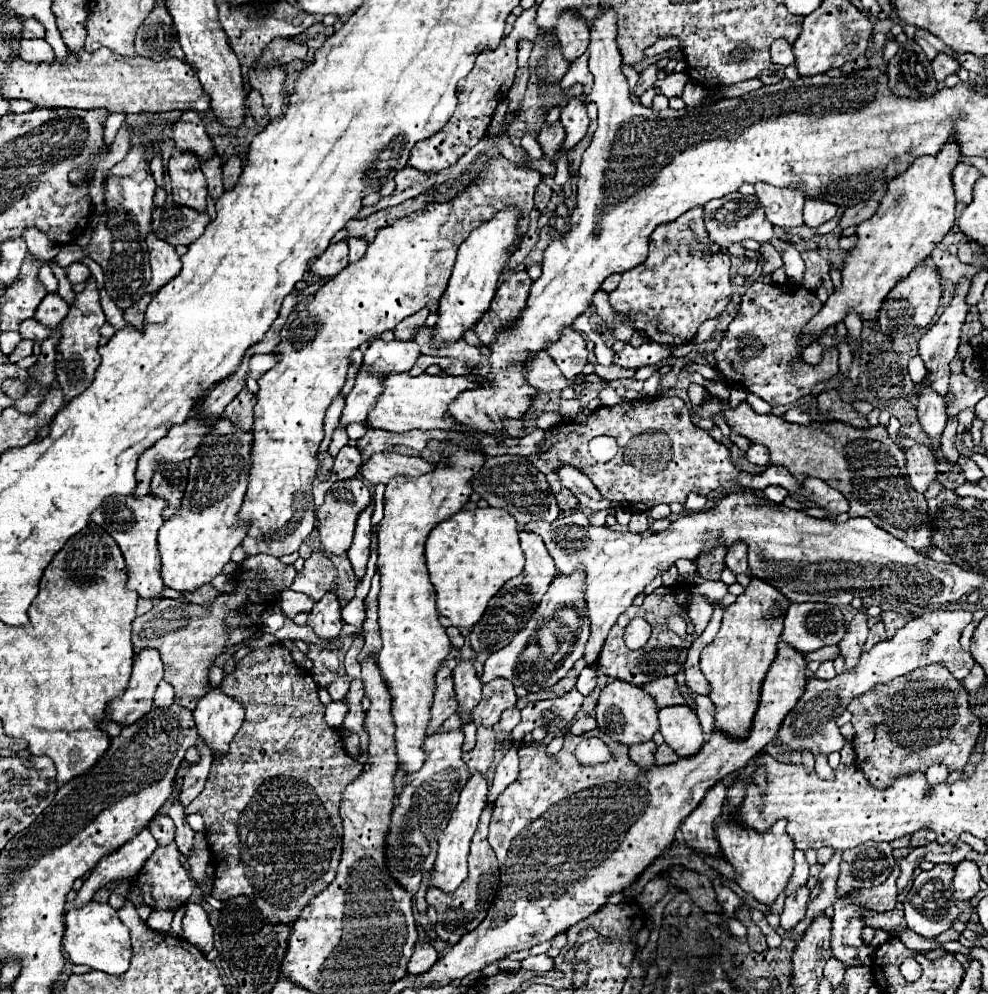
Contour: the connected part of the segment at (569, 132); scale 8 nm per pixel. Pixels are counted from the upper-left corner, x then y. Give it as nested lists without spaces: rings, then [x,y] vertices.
[[[570,99],[570,103],[566,103],[562,107],[562,115],[560,121],[566,129],[566,139],[562,141],[562,149],[572,149],[588,131],[588,115],[586,115],[586,103],[584,99]]]

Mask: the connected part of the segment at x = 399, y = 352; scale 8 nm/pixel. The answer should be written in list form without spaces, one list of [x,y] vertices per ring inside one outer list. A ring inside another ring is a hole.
[[[374,339],[370,343],[370,347],[364,353],[364,365],[362,371],[356,375],[356,385],[352,389],[352,393],[346,397],[346,405],[340,417],[340,427],[346,427],[348,423],[364,423],[368,409],[372,409],[372,405],[376,405],[376,399],[382,391],[382,377],[388,373],[402,373],[402,371],[410,371],[416,363],[416,359],[420,357],[420,347],[414,341],[382,341],[382,339]]]

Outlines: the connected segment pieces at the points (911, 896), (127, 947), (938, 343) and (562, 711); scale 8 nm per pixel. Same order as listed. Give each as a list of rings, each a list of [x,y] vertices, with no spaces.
[[[940,863],[932,871],[922,871],[914,879],[912,889],[908,891],[908,895],[904,899],[904,917],[906,917],[908,927],[914,933],[918,933],[920,937],[934,939],[940,933],[948,931],[952,927],[952,923],[958,919],[960,909],[958,909],[954,893],[952,893],[952,877],[954,877],[954,867]]]
[[[88,903],[82,909],[70,909],[66,913],[66,933],[64,933],[64,951],[74,965],[88,965],[90,969],[98,969],[110,975],[122,975],[128,971],[132,959],[132,945],[130,945],[130,931],[118,919],[116,909],[102,903]]]
[[[962,279],[960,285],[956,287],[956,295],[952,299],[952,303],[946,307],[946,311],[940,315],[940,319],[922,335],[922,339],[918,341],[918,353],[924,361],[924,367],[926,367],[926,379],[930,381],[930,387],[940,393],[940,395],[946,395],[948,393],[948,379],[950,379],[950,361],[956,357],[958,353],[958,345],[960,345],[960,329],[964,325],[964,319],[966,319],[966,313],[968,313],[968,307],[966,307],[966,293],[968,293],[968,287],[970,287],[970,281],[968,279]]]
[[[572,689],[570,693],[558,697],[558,699],[548,699],[548,701],[536,701],[536,703],[528,703],[522,709],[522,721],[514,727],[512,731],[512,741],[518,749],[522,737],[530,731],[534,731],[536,727],[544,727],[548,729],[550,735],[562,735],[570,723],[574,721],[576,713],[580,711],[582,705],[582,695]]]

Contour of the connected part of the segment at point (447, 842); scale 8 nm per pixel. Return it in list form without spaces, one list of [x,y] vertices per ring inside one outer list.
[[[474,775],[466,783],[466,787],[462,789],[460,801],[458,801],[456,809],[452,811],[450,823],[448,823],[448,827],[440,835],[440,841],[438,841],[438,845],[440,845],[438,847],[438,857],[436,857],[434,871],[432,871],[432,877],[430,877],[430,885],[428,887],[438,887],[444,893],[452,893],[468,877],[468,863],[466,863],[468,849],[470,849],[470,841],[472,841],[472,835],[474,835],[476,825],[478,825],[478,817],[480,817],[482,809],[486,807],[486,793],[488,793],[488,785],[486,785],[486,779],[482,775]]]

